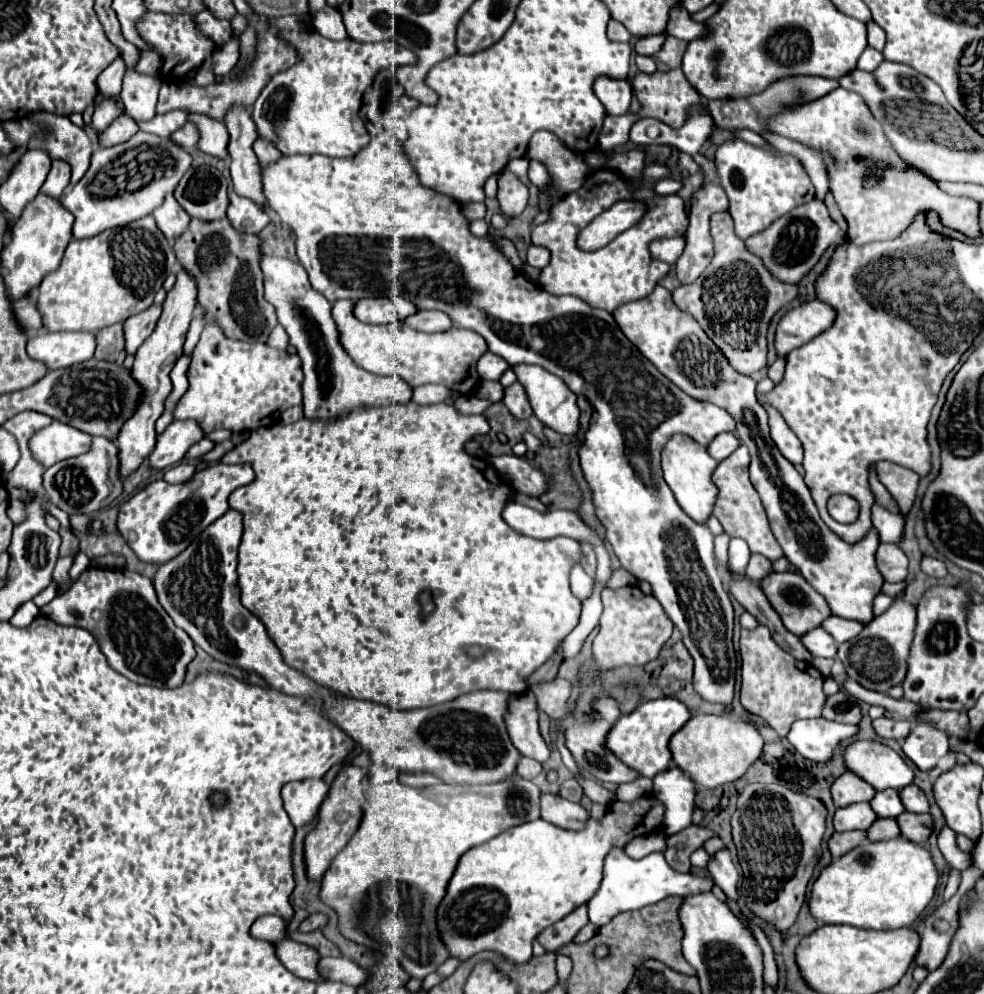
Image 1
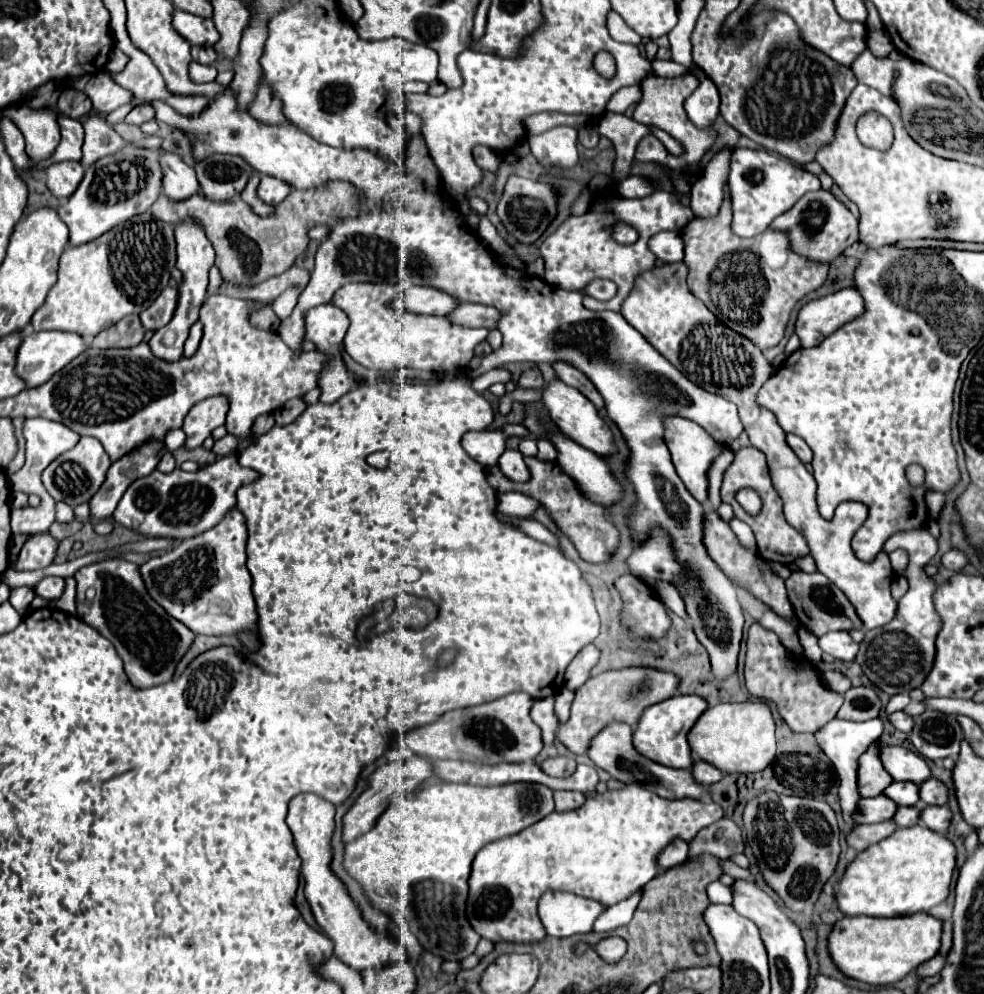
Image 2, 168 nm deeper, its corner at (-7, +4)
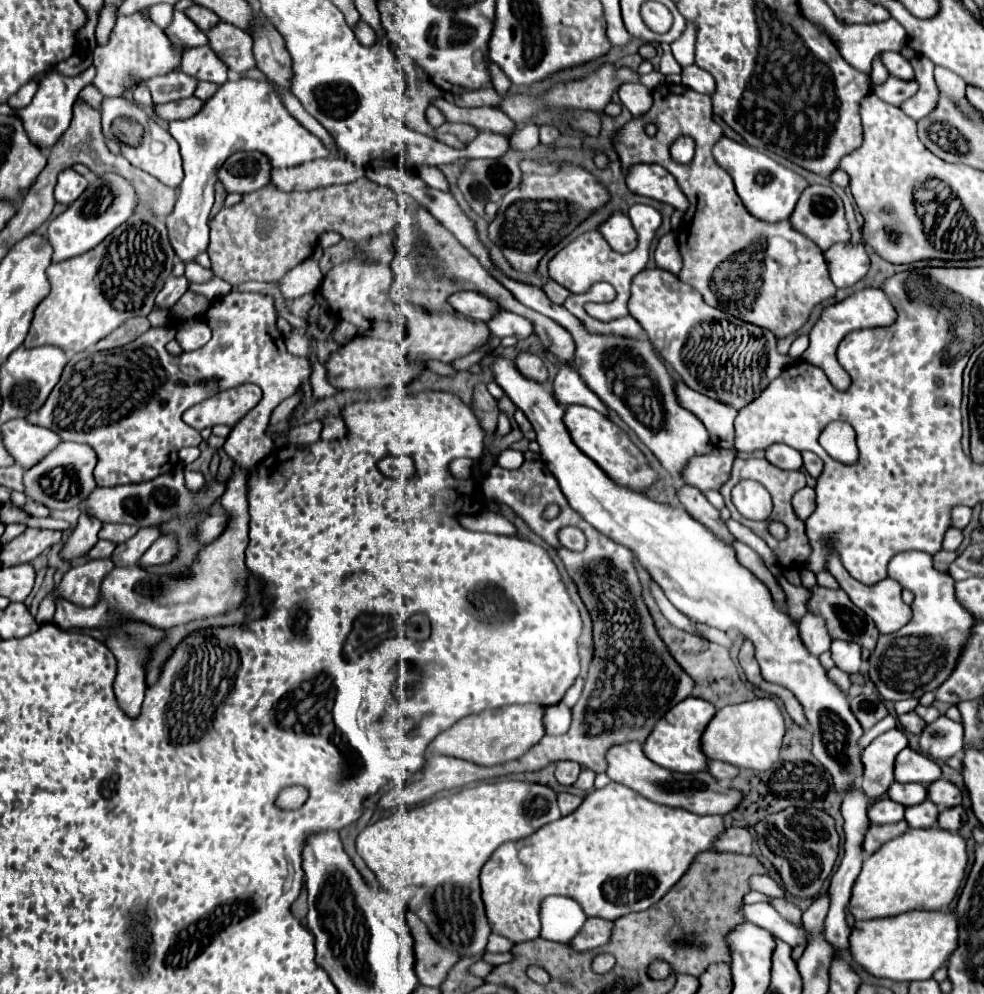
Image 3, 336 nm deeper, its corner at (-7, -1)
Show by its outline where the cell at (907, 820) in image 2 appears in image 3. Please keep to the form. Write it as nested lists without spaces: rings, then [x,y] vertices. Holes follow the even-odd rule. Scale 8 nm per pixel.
[[[926,798],[922,804],[906,808],[906,822],[910,828],[932,828],[938,822],[938,814],[940,808],[930,798]]]

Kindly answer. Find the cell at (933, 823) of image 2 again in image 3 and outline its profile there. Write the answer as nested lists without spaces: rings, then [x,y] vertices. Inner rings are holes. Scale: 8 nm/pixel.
[[[962,806],[944,808],[944,810],[940,812],[938,826],[944,828],[944,830],[950,830],[950,832],[956,832],[956,830],[962,826],[962,814],[964,814],[964,808],[962,808]]]

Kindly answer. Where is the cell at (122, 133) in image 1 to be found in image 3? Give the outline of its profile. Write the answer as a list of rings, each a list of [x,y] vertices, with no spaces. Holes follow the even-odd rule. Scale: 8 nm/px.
[[[190,96],[184,100],[176,100],[176,102],[156,106],[156,114],[164,120],[186,120],[186,118],[196,116],[202,110],[202,106],[204,106],[202,100],[198,100],[196,96]]]

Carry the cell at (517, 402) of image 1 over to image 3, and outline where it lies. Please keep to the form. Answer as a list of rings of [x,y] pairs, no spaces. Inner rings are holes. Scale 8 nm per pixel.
[[[530,350],[518,352],[516,354],[516,366],[526,378],[536,378],[536,382],[546,382],[548,380],[548,370],[542,362],[542,358]]]

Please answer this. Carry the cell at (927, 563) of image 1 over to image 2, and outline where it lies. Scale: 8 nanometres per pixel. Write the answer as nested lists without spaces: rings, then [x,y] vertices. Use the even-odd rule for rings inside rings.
[[[950,549],[948,553],[942,555],[942,567],[950,569],[950,571],[960,571],[966,563],[968,563],[968,559],[966,559],[966,555],[962,551]]]

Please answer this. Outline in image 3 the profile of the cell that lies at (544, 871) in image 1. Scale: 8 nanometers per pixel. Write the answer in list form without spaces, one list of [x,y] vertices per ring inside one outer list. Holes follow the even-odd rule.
[[[610,782],[602,790],[590,792],[572,814],[550,822],[528,838],[506,842],[484,864],[480,882],[492,932],[512,942],[534,940],[540,934],[540,902],[552,894],[574,898],[588,918],[616,920],[630,912],[648,910],[686,874],[696,854],[714,848],[724,830],[722,816],[698,816],[684,808],[662,806],[622,784]]]

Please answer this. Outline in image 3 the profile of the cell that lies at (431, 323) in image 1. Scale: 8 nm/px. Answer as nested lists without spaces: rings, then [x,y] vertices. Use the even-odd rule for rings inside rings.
[[[500,312],[496,314],[496,318],[492,318],[492,322],[488,322],[488,328],[492,332],[492,336],[504,338],[504,336],[516,336],[516,338],[528,338],[534,334],[534,326],[530,320],[512,314],[512,312]]]

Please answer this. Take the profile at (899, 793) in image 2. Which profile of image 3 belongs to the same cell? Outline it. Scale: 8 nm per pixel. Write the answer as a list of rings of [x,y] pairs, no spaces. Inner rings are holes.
[[[894,782],[890,788],[888,788],[888,798],[892,798],[894,802],[900,802],[904,806],[914,806],[914,804],[920,804],[924,802],[928,796],[928,788],[920,782],[914,782],[914,784],[898,784]]]

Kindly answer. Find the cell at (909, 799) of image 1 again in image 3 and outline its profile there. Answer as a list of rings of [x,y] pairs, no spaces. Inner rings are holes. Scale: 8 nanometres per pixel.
[[[940,778],[928,786],[928,796],[940,808],[950,808],[950,806],[956,806],[962,802],[962,790],[944,778]]]

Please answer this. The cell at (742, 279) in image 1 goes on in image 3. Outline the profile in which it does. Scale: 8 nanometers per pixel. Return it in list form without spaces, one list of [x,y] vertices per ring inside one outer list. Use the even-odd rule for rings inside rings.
[[[662,84],[654,90],[652,108],[646,114],[642,114],[640,118],[632,118],[628,124],[618,128],[614,134],[612,146],[616,148],[620,156],[624,174],[628,174],[630,166],[634,164],[660,164],[676,178],[680,190],[688,198],[690,206],[678,230],[678,244],[680,244],[680,254],[684,260],[684,266],[680,272],[682,276],[678,274],[678,278],[694,286],[710,306],[722,308],[728,314],[740,320],[752,322],[756,326],[764,326],[772,330],[778,338],[784,338],[792,332],[798,332],[806,324],[814,306],[818,306],[820,302],[836,294],[836,286],[830,280],[822,250],[810,238],[800,234],[788,220],[770,224],[770,222],[754,218],[744,208],[740,196],[734,190],[734,182],[730,174],[724,168],[720,168],[716,160],[712,158],[712,146],[720,140],[720,136],[722,136],[722,128],[712,118],[710,96],[694,92],[682,84]],[[646,122],[654,122],[658,126],[658,134],[654,138],[644,134]],[[682,134],[692,136],[696,142],[696,154],[692,162],[688,164],[680,164],[672,160],[670,156],[670,146],[672,146],[670,140],[676,140]]]

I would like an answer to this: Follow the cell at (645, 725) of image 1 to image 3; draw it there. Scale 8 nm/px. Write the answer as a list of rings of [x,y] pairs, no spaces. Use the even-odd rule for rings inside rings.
[[[688,696],[686,700],[682,700],[680,704],[676,704],[674,708],[670,708],[664,718],[660,718],[660,722],[656,722],[652,734],[648,736],[646,744],[644,744],[644,752],[646,756],[656,762],[658,766],[664,766],[672,772],[700,772],[706,770],[708,760],[700,748],[700,738],[702,732],[706,730],[708,722],[712,720],[712,716],[716,714],[716,708],[702,700],[702,698],[692,698]]]

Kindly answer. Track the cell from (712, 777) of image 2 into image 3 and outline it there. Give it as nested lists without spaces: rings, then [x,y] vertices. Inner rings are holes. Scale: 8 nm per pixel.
[[[710,760],[708,762],[708,770],[716,780],[730,780],[738,776],[738,768],[728,764],[728,762],[720,762],[720,760]]]

